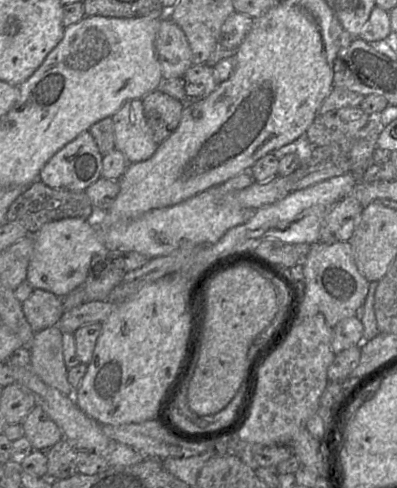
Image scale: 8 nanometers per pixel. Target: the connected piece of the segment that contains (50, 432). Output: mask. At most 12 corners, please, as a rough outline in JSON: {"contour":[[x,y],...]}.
{"contour":[[38,405],[21,425],[34,450],[47,451],[64,438]]}

